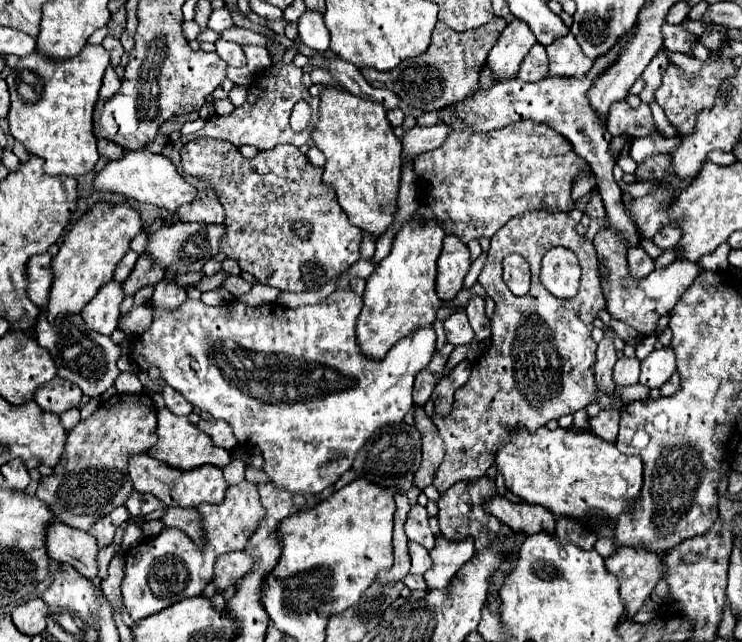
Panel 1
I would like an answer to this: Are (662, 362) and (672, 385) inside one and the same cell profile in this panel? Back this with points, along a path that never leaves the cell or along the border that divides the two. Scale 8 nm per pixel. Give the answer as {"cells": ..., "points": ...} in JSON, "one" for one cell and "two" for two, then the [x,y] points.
{"cells":"two","points":[[659,388],[677,372]]}

